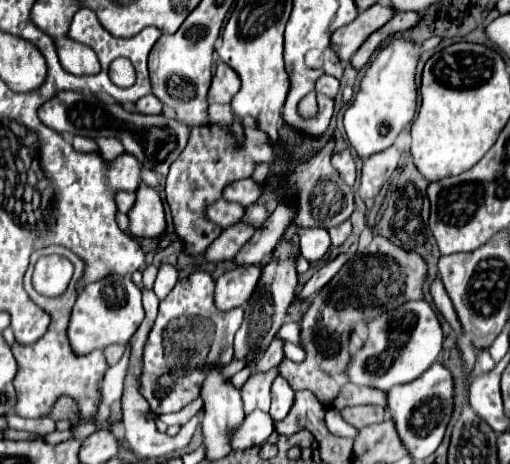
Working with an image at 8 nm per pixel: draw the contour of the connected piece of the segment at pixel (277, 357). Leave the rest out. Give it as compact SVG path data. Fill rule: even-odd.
M275 339L275 341L267 347L267 351L261 355L261 359L257 361L255 371L259 371L259 373L271 371L271 369L275 369L281 361L283 361L283 341L277 341L277 339Z

